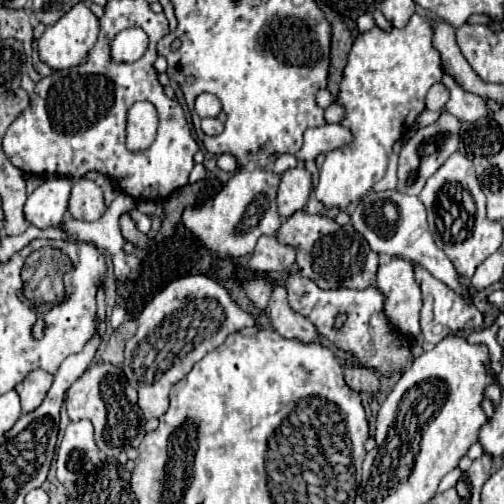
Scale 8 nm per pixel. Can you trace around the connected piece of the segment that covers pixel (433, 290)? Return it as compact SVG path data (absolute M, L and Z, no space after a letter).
M414 265L414 271L416 271L416 277L418 277L418 283L420 283L420 289L422 289L422 301L424 301L424 307L420 311L420 327L422 327L422 349L424 351L430 351L434 349L444 337L460 331L460 329L478 329L484 321L482 313L474 307L474 303L452 291L446 283L438 281L432 273L426 273L426 269Z

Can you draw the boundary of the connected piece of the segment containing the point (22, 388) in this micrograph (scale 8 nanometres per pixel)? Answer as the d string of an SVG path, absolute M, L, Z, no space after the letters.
M34 369L26 375L26 379L18 385L18 395L22 401L22 413L30 413L44 401L48 389L52 387L54 375L44 369Z

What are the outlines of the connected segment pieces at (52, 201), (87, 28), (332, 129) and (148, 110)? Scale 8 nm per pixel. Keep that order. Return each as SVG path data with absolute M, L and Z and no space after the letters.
M52 177L36 187L28 195L24 205L24 215L28 223L36 225L38 229L56 227L68 209L70 189L72 179L68 177Z
M84 3L74 5L66 15L60 17L58 23L48 25L44 35L38 39L40 61L46 63L54 71L72 69L72 67L78 67L78 65L86 63L88 61L88 53L90 53L90 49L94 47L94 43L98 39L98 31L100 31L98 17Z
M324 125L304 131L304 147L296 153L300 161L314 161L318 155L346 147L352 141L350 129L344 125Z
M138 101L128 113L126 147L140 151L152 145L157 134L158 117L155 107L148 101Z

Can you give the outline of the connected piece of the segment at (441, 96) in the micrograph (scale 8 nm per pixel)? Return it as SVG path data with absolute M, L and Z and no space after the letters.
M436 83L430 87L430 91L426 93L426 109L432 109L432 111L442 111L446 101L448 101L450 93L448 89L442 85L442 83Z

